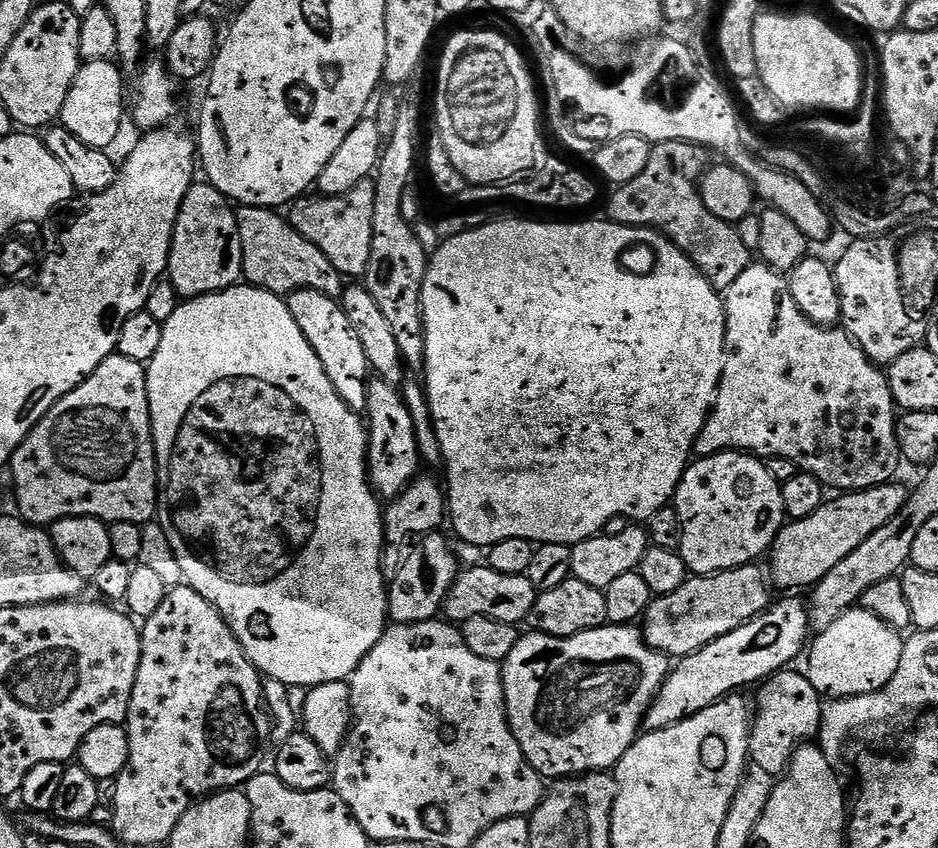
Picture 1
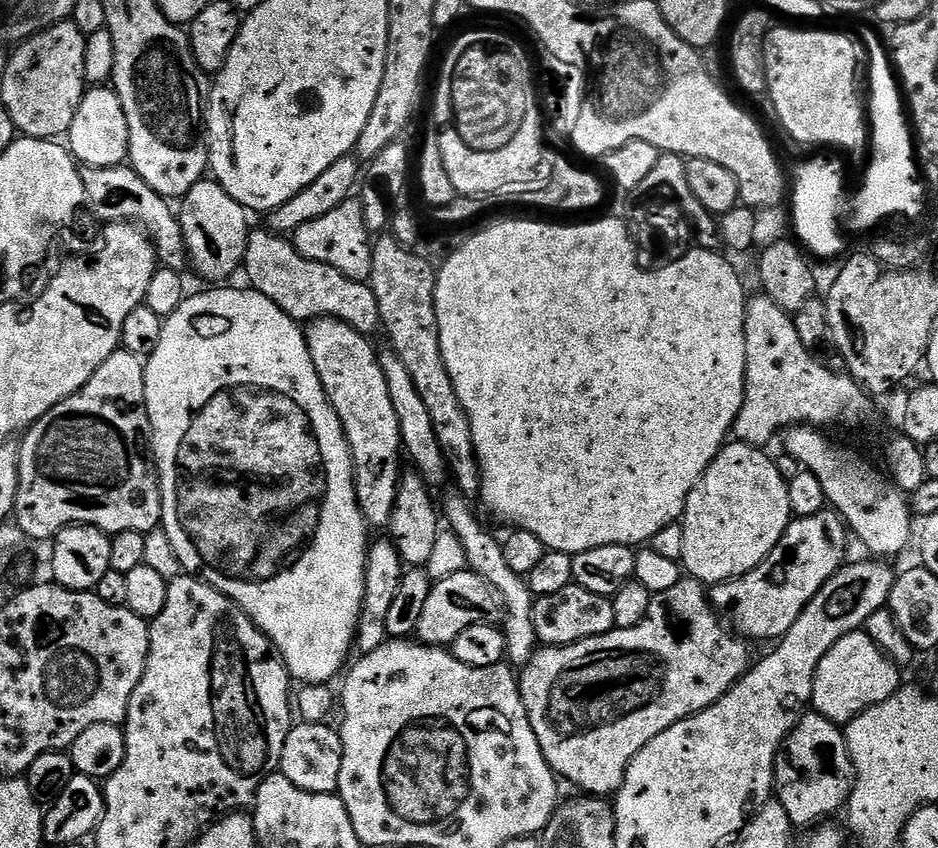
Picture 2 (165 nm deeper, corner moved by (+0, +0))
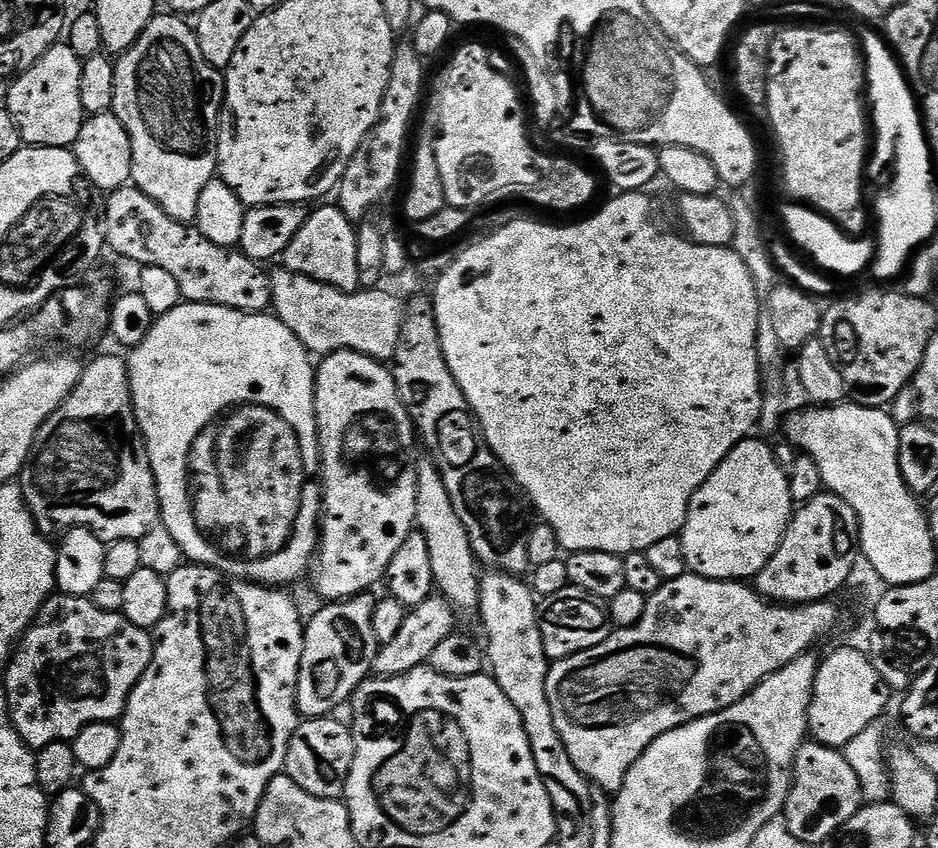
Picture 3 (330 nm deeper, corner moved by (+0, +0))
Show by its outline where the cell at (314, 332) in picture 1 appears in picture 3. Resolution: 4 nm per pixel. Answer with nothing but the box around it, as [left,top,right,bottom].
[314,350,420,602]

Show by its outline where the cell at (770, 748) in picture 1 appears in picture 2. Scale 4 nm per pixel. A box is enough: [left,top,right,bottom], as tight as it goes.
[774,710,853,829]

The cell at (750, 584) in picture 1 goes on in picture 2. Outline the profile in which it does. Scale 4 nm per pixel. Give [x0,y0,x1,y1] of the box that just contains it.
[710,510,846,641]

